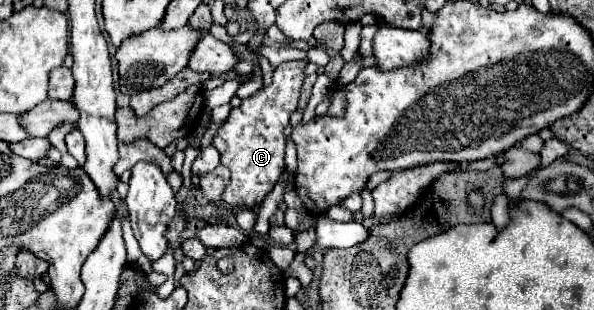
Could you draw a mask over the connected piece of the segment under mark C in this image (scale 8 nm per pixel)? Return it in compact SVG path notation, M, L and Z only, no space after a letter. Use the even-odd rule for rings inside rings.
M307 59L301 61L285 61L275 67L271 83L261 87L251 97L243 99L237 109L231 109L225 125L213 139L213 145L221 153L221 163L231 171L231 185L223 191L221 199L231 207L261 207L263 199L273 191L279 183L281 173L285 171L285 135L283 129L289 123L291 113L297 109L299 91L305 81L303 69L307 67Z

